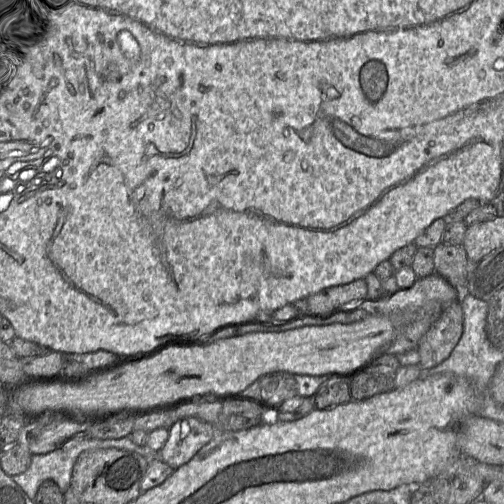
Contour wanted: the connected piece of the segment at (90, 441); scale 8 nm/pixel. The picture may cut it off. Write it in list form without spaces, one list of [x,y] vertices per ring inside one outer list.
[[[130,437],[117,439],[95,439],[95,438],[73,438],[64,442],[60,447],[46,454],[32,454],[31,463],[28,469],[14,476],[13,480],[23,489],[27,496],[34,501],[39,486],[45,480],[53,480],[64,493],[71,484],[72,470],[79,455],[88,450],[115,448],[136,452],[145,457],[158,458],[158,452],[151,451],[147,446],[135,444]]]

